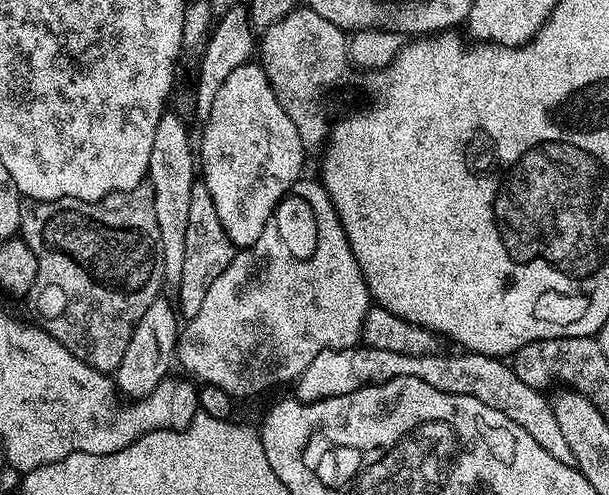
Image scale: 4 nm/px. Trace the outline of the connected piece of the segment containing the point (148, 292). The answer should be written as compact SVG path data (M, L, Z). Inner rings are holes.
M142 182L126 192L112 192L101 200L30 200L22 199L21 202L21 231L20 239L31 246L33 253L37 255L37 312L42 316L43 327L50 336L55 337L62 346L75 358L79 358L84 364L90 364L98 372L112 373L121 365L123 354L133 337L133 331L137 329L138 322L143 318L147 306L151 306L162 295L163 265L161 263L161 239L159 238L159 222L155 222L155 194L153 187L148 182Z

